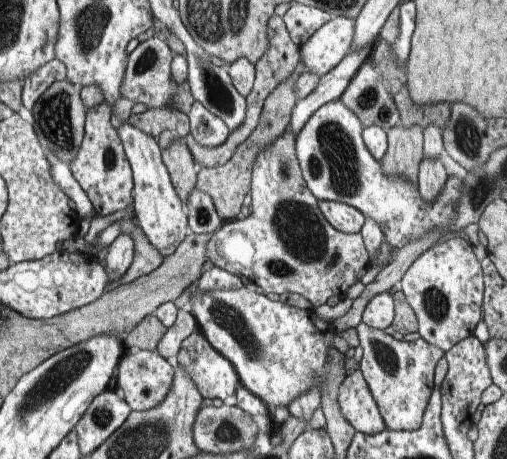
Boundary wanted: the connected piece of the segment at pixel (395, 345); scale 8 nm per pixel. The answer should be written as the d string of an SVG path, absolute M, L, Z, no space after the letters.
M364 322L358 324L356 332L358 332L359 346L363 350L360 370L384 419L386 429L418 430L430 395L435 389L434 370L446 352L422 338L409 342L396 340L384 330L366 326Z

